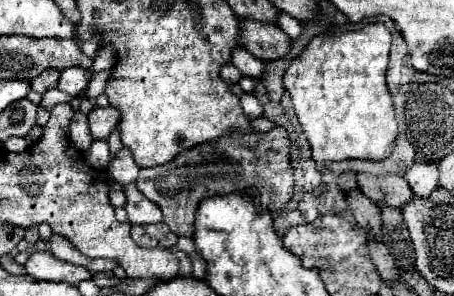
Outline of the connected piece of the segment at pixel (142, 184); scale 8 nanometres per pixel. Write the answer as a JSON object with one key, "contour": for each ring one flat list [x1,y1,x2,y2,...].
{"contour":[[278,125,266,133,262,131,240,133,238,129,232,129,228,135,222,135,214,141,200,143,188,151,182,151,180,155,176,155,170,163,162,167,140,171,136,183,138,183,138,189,162,209,164,223,176,235,190,237,194,211,198,207,198,201,204,197,214,197,220,193,232,193,232,191,244,191,248,187,256,187,262,197,260,211,282,209,282,205,294,193,294,177,292,177,288,153,290,153,288,133,286,129]]}

